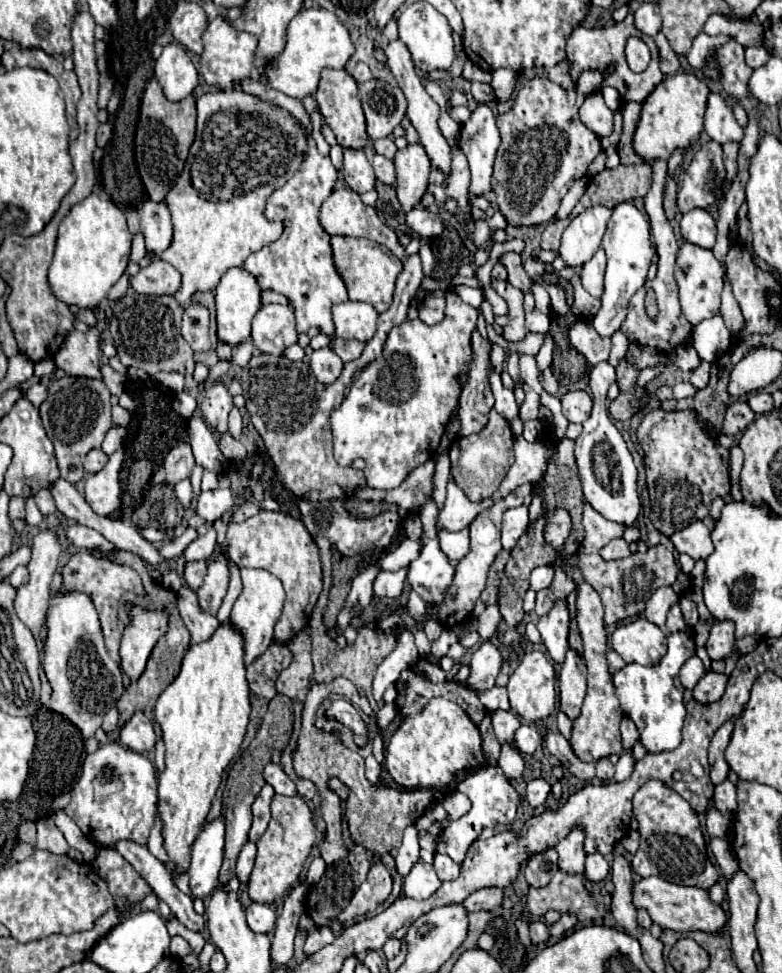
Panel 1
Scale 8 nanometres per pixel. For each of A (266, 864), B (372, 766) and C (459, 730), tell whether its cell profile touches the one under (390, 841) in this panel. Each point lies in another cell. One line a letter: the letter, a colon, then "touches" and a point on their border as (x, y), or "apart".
A: apart
B: touches (370, 780)
C: touches (416, 788)

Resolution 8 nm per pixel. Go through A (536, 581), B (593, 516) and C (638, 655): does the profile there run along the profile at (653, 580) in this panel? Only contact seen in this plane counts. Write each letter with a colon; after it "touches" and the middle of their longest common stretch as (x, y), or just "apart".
A: touches (552, 578)
B: touches (588, 553)
C: touches (630, 618)

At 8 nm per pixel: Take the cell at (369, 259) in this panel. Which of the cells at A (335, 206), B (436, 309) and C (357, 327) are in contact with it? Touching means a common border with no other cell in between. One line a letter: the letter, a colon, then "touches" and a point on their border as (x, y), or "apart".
A: touches (346, 235)
B: apart
C: touches (366, 302)

